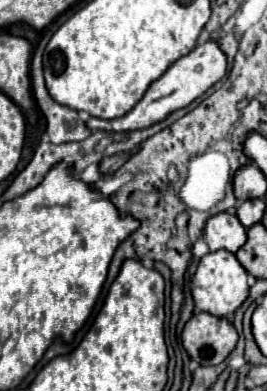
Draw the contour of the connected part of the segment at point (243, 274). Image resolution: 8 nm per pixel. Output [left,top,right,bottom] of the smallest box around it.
[192,250,250,316]

